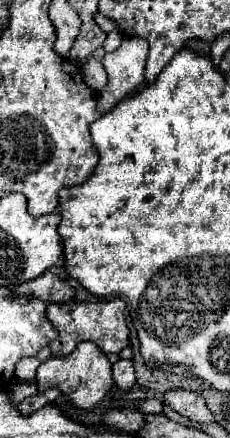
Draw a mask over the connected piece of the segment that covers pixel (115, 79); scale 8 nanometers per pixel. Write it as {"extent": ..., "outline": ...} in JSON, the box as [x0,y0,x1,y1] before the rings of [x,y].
{"extent":[100,38,148,110],"outline":[[[124,38],[116,52],[104,54],[102,66],[108,74],[108,86],[100,90],[100,108],[112,110],[128,92],[144,84],[144,66],[148,42],[140,38]]]}

